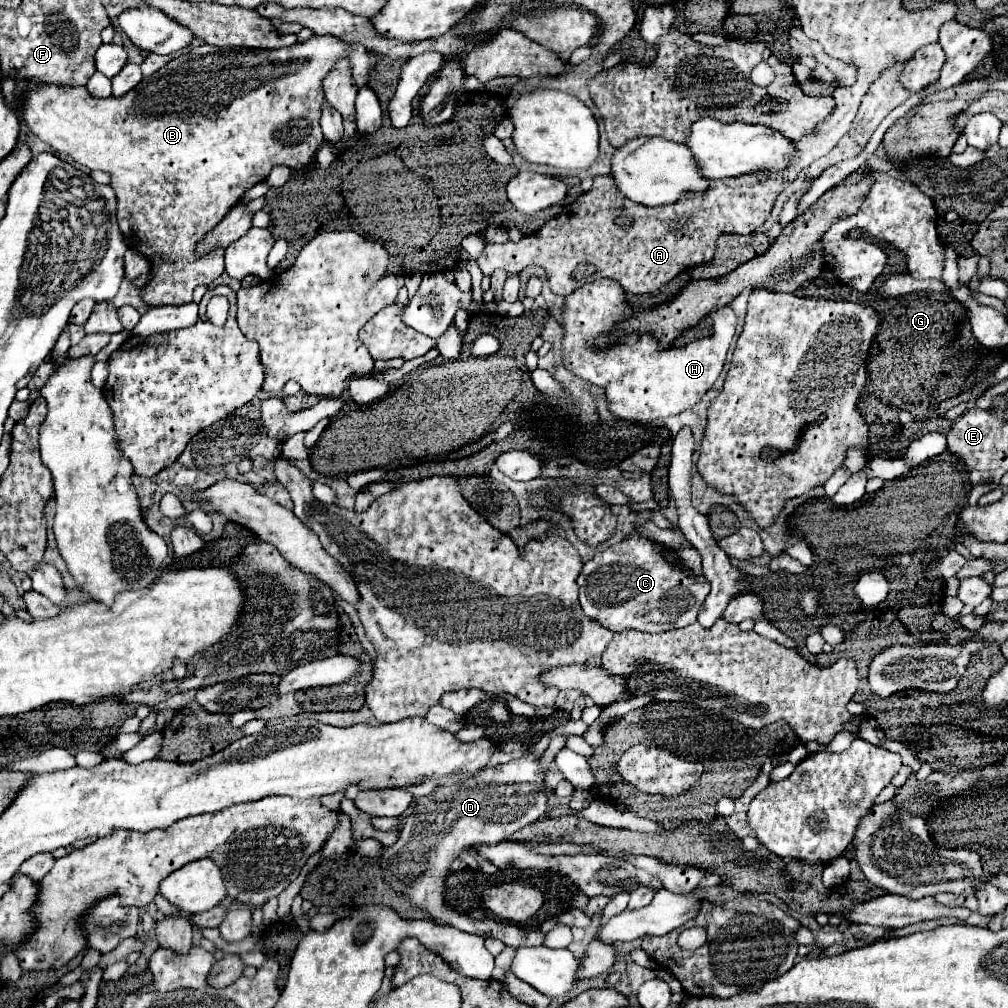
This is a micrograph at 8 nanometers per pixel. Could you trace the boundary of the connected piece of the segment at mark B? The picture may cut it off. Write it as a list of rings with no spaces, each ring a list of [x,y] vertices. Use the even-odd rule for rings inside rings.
[[[324,35],[324,37],[310,37],[306,43],[296,43],[292,47],[286,49],[244,49],[244,47],[210,47],[210,45],[200,45],[190,49],[188,53],[182,53],[178,57],[174,57],[170,63],[166,63],[160,71],[156,71],[150,77],[144,77],[132,91],[128,91],[122,97],[108,97],[108,99],[98,99],[92,97],[88,93],[86,87],[60,87],[54,83],[30,83],[26,87],[26,91],[16,93],[16,71],[10,71],[8,75],[2,73],[2,95],[4,101],[8,103],[8,107],[12,111],[22,111],[22,117],[26,121],[26,127],[42,141],[46,141],[50,147],[54,147],[56,151],[68,153],[76,163],[88,167],[88,169],[100,169],[110,173],[112,177],[112,189],[116,193],[116,217],[120,223],[120,231],[124,235],[124,241],[130,249],[138,251],[140,255],[144,255],[150,265],[152,265],[152,279],[148,281],[148,285],[140,291],[140,297],[146,305],[150,307],[160,307],[160,305],[184,305],[192,301],[192,291],[196,285],[212,285],[222,273],[224,273],[224,247],[216,247],[206,255],[196,255],[196,243],[202,241],[206,237],[206,233],[210,233],[226,215],[228,211],[244,197],[244,193],[254,187],[256,183],[264,181],[272,167],[276,165],[286,165],[290,169],[306,169],[312,165],[316,151],[320,149],[320,145],[324,143],[322,131],[320,131],[320,105],[324,101],[324,91],[322,91],[322,79],[326,77],[326,73],[334,67],[334,63],[338,59],[350,59],[352,61],[352,75],[358,87],[368,83],[370,77],[370,57],[364,51],[346,47],[346,43],[334,43],[334,37]]]

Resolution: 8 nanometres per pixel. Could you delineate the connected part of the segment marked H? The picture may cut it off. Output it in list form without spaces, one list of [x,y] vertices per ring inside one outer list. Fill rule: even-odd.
[[[598,279],[564,297],[566,335],[562,349],[566,357],[566,369],[598,387],[604,387],[610,411],[622,419],[646,423],[694,407],[716,383],[724,367],[724,359],[736,331],[734,311],[730,307],[712,311],[712,335],[688,343],[682,349],[674,347],[674,351],[658,351],[658,343],[654,343],[654,339],[648,335],[634,335],[634,339],[626,339],[626,343],[620,343],[618,347],[594,351],[592,339],[606,331],[614,331],[614,323],[618,323],[622,315],[630,315],[630,311],[632,307],[624,301],[622,287],[612,279]]]

